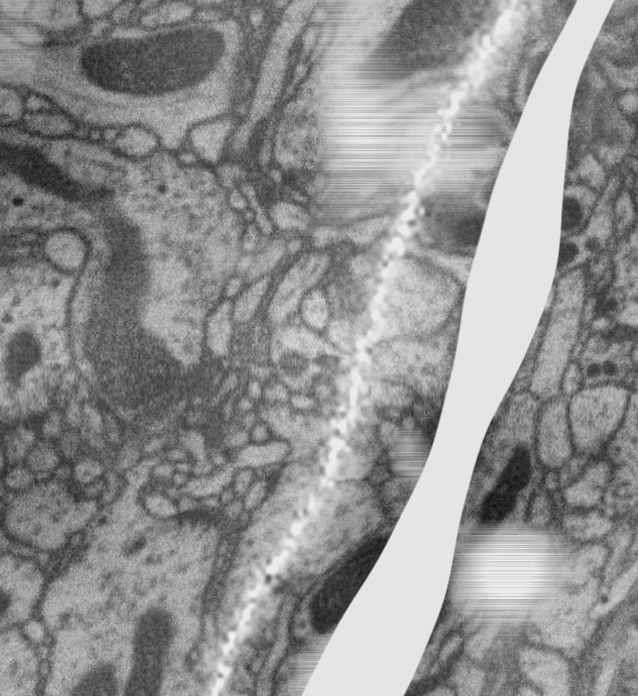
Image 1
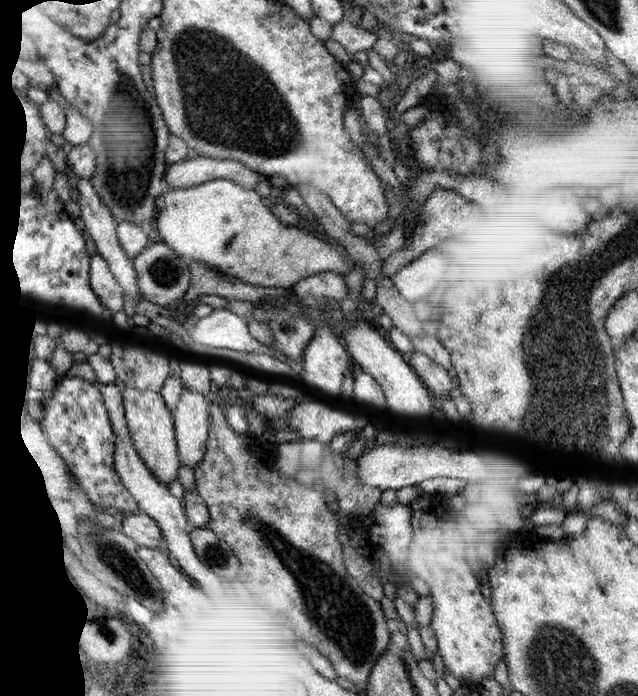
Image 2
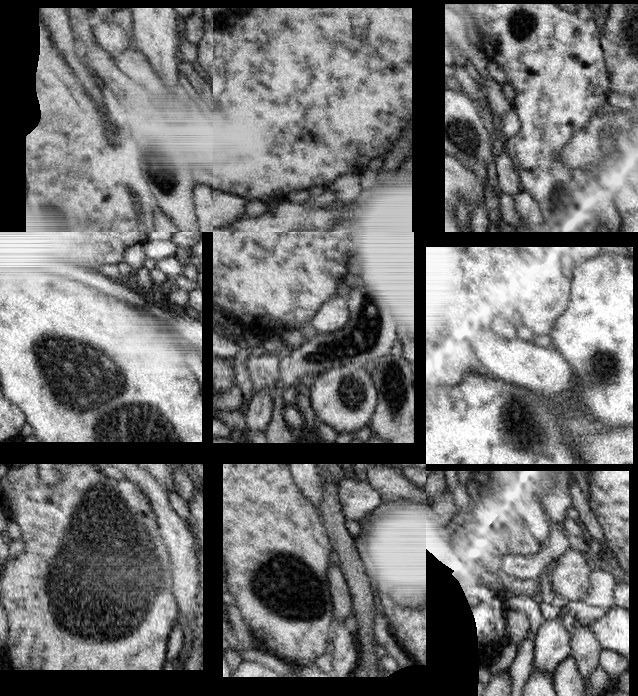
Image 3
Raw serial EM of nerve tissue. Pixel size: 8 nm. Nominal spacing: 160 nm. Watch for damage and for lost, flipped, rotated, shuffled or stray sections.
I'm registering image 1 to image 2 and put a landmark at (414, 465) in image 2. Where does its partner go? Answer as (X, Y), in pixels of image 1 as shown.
(309, 448)

